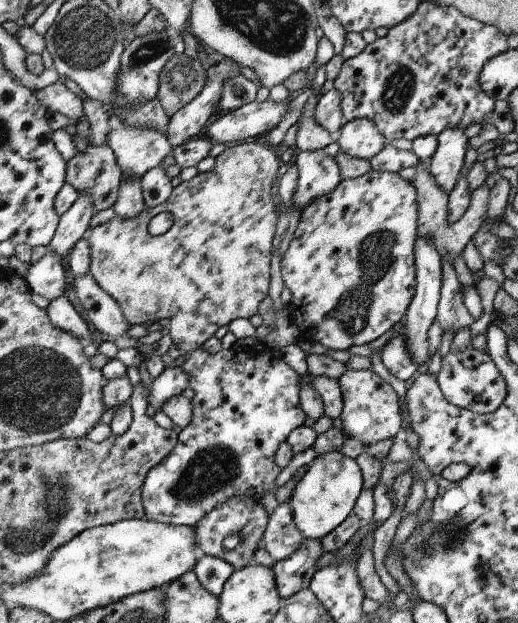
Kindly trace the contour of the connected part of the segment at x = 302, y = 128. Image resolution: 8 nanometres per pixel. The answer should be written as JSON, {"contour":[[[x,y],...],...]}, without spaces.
{"contour":[[[303,115],[298,120],[296,132],[296,149],[300,152],[326,149],[339,138],[339,132],[330,134],[310,115]]]}

